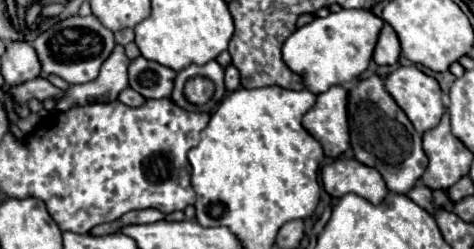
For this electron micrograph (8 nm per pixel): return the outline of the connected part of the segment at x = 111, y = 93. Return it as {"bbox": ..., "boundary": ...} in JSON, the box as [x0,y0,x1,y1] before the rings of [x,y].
{"bbox":[56,45,130,111],"boundary":[[[118,45],[110,59],[102,65],[98,79],[82,85],[72,85],[64,99],[56,103],[56,111],[68,111],[74,105],[86,103],[110,103],[116,101],[122,89],[128,87],[128,63],[130,59],[124,53],[124,47]]]}

